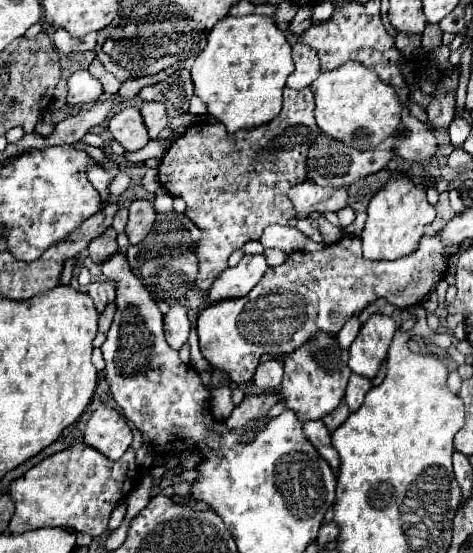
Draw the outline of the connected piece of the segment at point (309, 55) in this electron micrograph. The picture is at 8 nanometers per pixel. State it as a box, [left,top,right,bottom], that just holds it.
[287,44,319,90]

